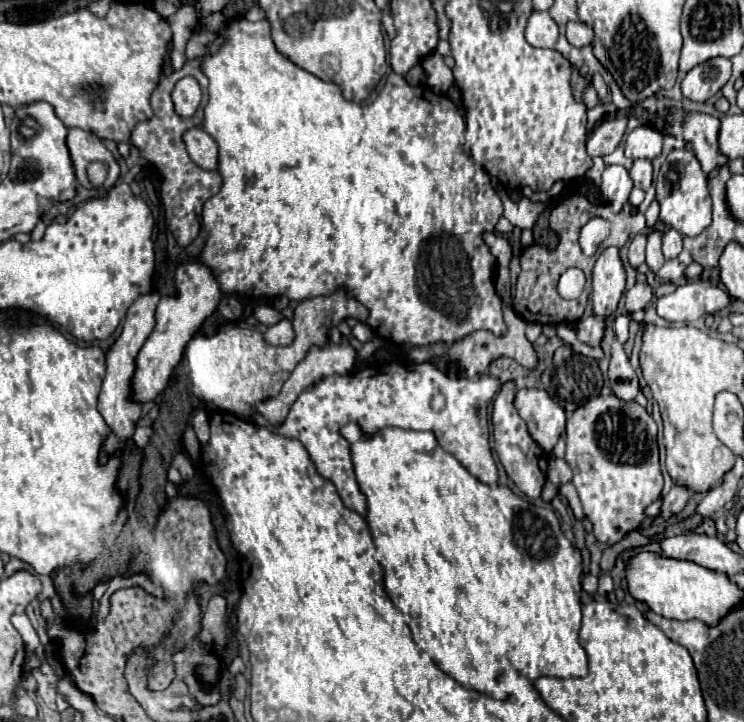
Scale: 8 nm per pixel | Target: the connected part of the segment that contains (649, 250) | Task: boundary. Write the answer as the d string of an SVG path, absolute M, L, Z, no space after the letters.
M652 229L648 233L648 245L646 245L646 263L652 271L658 271L664 265L664 255L662 255L662 237L664 231L660 229Z

